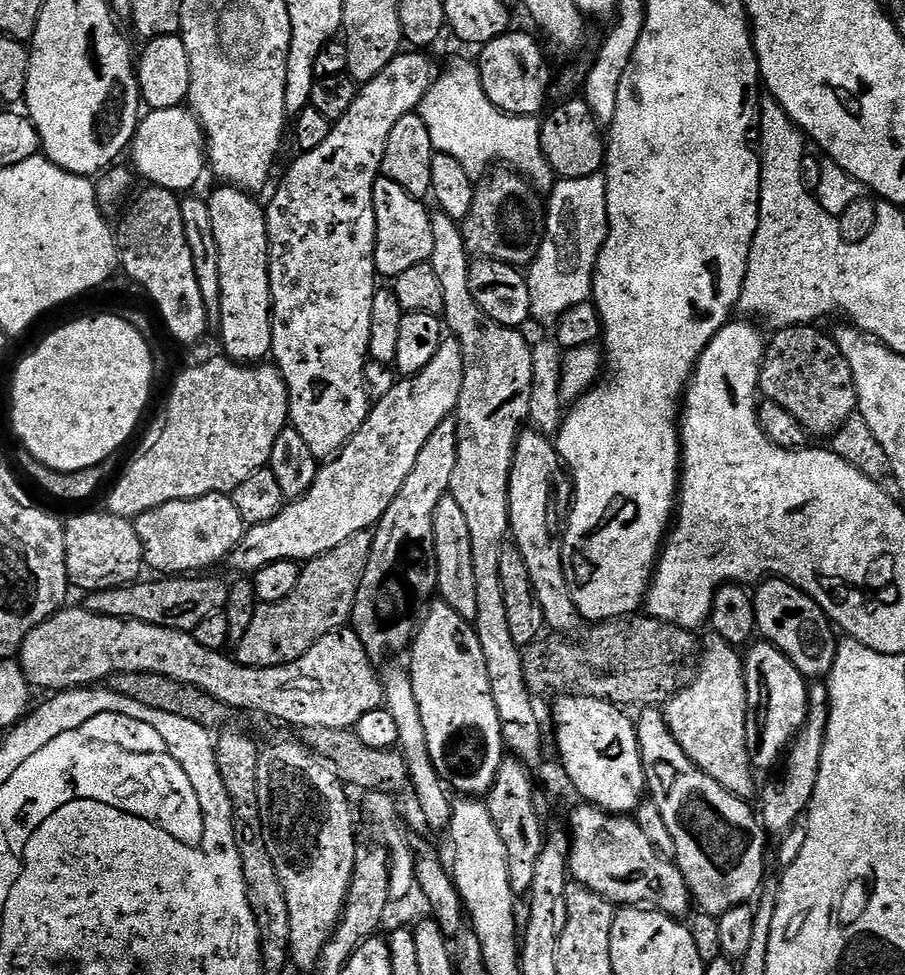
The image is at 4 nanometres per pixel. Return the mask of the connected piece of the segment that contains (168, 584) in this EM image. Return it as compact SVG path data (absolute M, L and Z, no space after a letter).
M211 575L199 578L152 578L149 584L137 582L125 588L111 588L105 592L94 592L83 597L83 607L99 616L119 620L141 620L147 624L160 624L163 628L179 632L195 633L198 622L210 618L210 614L224 611L228 600L229 585L220 580L211 580Z

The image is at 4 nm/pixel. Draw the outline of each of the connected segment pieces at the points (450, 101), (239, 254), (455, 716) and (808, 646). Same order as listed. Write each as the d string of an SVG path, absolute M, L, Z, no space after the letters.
M456 60L445 76L437 75L436 85L424 95L418 114L426 122L426 130L430 130L430 142L436 151L458 158L466 174L480 178L493 166L507 166L537 189L551 189L554 173L540 145L541 121L534 116L511 116L494 106L486 98L486 90L482 90L480 70L473 61L471 64L468 60Z
M220 186L220 189L213 196L209 195L207 197L210 219L214 225L214 239L218 241L218 270L222 278L222 306L220 307L218 331L220 331L220 340L224 343L223 355L227 359L237 361L241 364L263 361L272 350L272 291L270 290L270 274L268 273L268 218L265 205L263 203L259 204L256 199L257 197L255 195L231 186Z
M433 603L416 629L411 652L414 698L418 698L418 714L422 714L426 746L436 773L449 789L457 788L468 798L483 797L498 778L506 749L476 625L458 609Z
M765 579L755 589L753 608L756 611L756 626L759 635L767 643L782 650L782 654L786 654L786 658L794 662L794 666L802 675L806 678L828 676L834 666L838 636L828 615L803 590L794 587L786 580Z

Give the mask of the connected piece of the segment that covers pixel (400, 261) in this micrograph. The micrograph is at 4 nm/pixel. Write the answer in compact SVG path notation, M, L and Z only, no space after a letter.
M378 178L372 191L374 218L376 219L376 270L381 277L394 278L410 266L429 263L434 250L432 218L429 209L424 209L423 199L411 196L398 182Z

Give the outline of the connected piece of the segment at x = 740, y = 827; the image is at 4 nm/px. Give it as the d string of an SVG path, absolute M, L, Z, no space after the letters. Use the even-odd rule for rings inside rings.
M656 718L656 720L644 720L639 721L636 724L636 736L640 740L640 757L644 763L644 779L646 781L647 791L650 793L650 800L657 804L658 809L662 814L662 822L666 822L666 827L670 832L670 837L674 840L674 846L676 847L676 854L674 863L680 872L684 876L684 880L688 883L689 893L700 903L700 908L704 912L709 912L712 918L719 918L723 912L730 910L734 906L739 904L749 903L761 891L762 885L766 879L766 873L764 873L764 840L766 841L766 833L758 819L757 813L754 811L747 799L741 798L728 791L727 788L723 788L714 778L710 778L710 774L706 774L696 763L684 753L682 746L678 746L676 739L672 737L672 732L668 729L668 724L663 718ZM728 832L728 856L724 852L720 852L720 839L723 838Z

